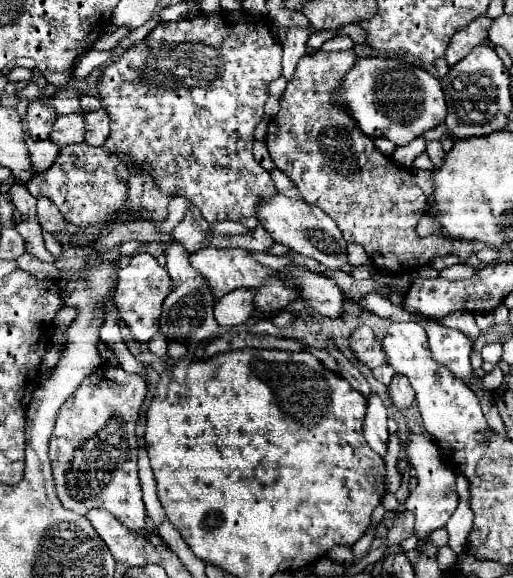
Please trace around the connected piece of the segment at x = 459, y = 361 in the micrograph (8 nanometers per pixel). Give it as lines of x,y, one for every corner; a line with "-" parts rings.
416,315
416,319
428,333
432,357
444,367
448,367
458,379
472,381
482,389
482,379
472,375
472,365
470,365
470,353
474,349
474,341
462,335
460,331
448,329
432,319
426,319
424,315

